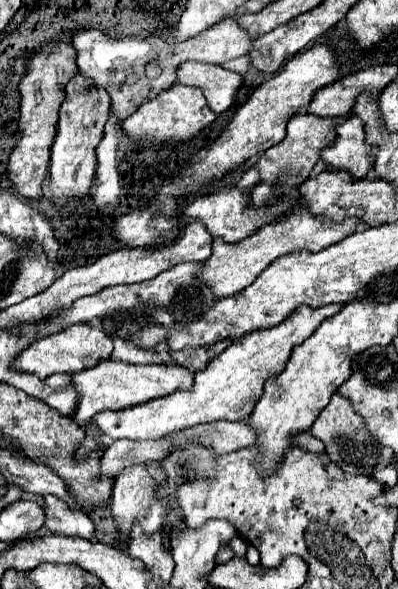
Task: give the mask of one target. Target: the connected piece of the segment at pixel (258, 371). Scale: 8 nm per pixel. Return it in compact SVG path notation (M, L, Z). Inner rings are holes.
M328 305L320 309L300 307L296 309L296 313L292 313L292 317L288 317L288 321L272 329L256 329L250 335L240 337L240 341L232 343L226 351L214 357L204 371L194 373L192 391L176 391L168 397L154 399L144 405L134 405L122 411L104 411L98 413L92 419L92 423L96 423L96 427L112 441L116 439L146 441L146 439L162 439L174 431L182 431L200 423L220 419L246 421L256 401L262 397L264 381L284 371L284 365L288 363L292 349L302 341L306 341L324 319L336 315L342 307L344 305Z

